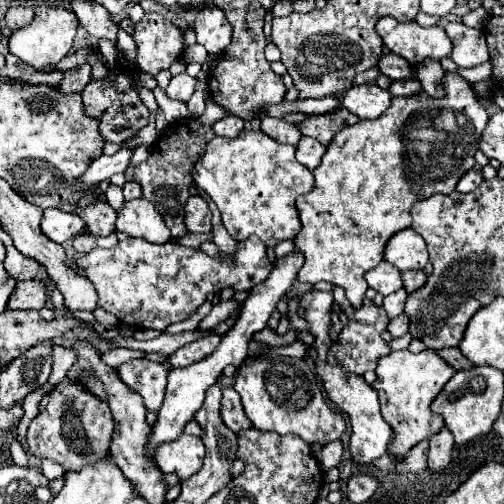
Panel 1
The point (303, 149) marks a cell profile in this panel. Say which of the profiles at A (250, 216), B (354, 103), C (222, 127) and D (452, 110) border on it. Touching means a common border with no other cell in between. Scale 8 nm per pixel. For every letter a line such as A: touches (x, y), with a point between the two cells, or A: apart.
A: touches (299, 161)
B: apart
C: apart
D: touches (321, 158)

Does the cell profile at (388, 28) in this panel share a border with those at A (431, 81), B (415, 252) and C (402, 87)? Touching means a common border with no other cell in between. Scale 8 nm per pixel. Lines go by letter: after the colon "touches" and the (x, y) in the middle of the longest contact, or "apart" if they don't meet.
A: touches (427, 60)
B: apart
C: apart

